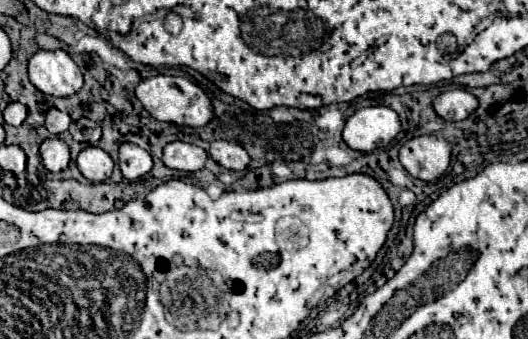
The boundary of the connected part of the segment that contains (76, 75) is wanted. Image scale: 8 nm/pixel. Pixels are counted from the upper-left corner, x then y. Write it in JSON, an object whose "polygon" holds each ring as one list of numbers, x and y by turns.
{"polygon":[[61,49,37,51,29,59,29,79,45,95,69,97,83,87,83,73]]}

